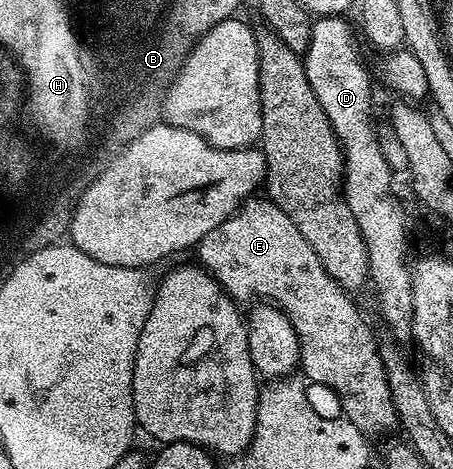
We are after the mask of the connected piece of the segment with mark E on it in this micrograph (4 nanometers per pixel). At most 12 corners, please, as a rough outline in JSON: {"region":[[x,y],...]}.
{"region":[[250,198],[195,249],[295,326],[306,381],[398,427],[381,348],[295,222]]}

